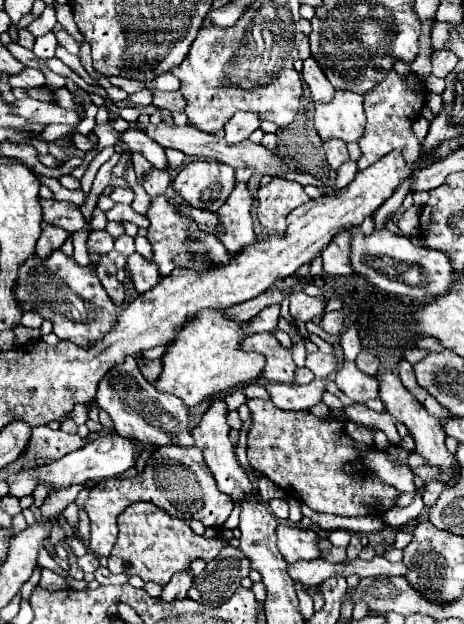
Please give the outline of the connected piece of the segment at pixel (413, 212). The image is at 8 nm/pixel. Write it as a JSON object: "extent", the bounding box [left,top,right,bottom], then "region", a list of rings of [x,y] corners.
{"extent":[398,207,420,235],"region":[[[410,207],[408,211],[404,211],[404,215],[398,221],[398,227],[404,235],[418,235],[418,219],[420,219],[420,209]]]}

